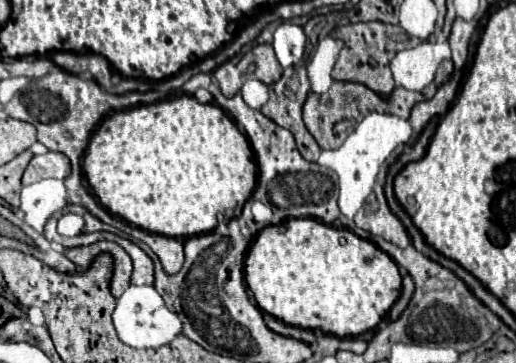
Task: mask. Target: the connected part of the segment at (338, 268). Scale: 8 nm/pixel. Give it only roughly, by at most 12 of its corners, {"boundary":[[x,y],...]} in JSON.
{"boundary":[[310,217],[262,229],[248,289],[288,325],[356,337],[402,289],[386,251]]}

